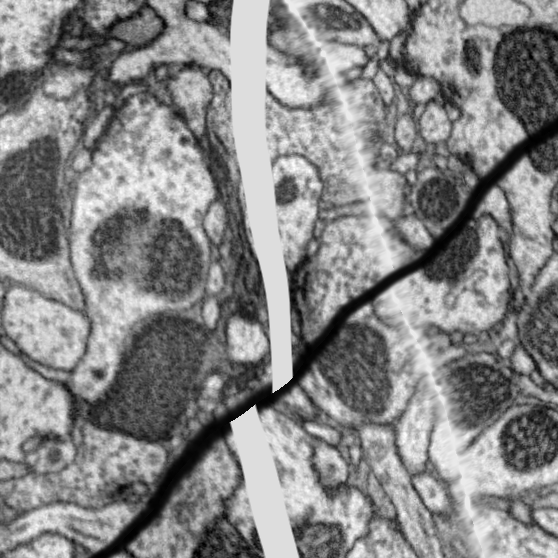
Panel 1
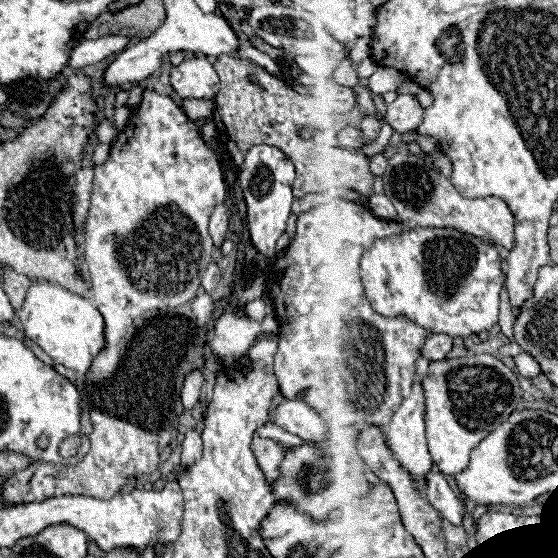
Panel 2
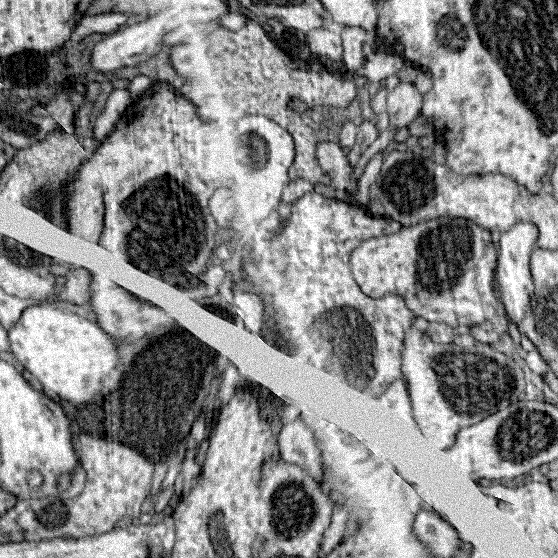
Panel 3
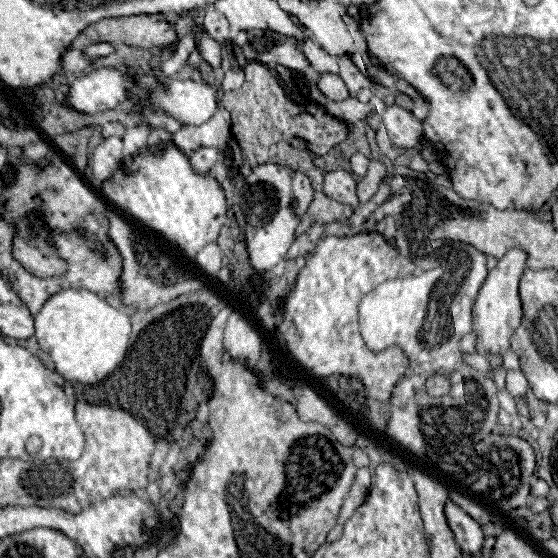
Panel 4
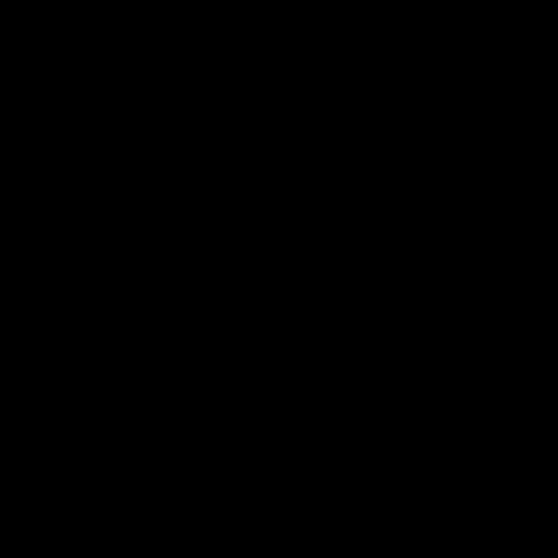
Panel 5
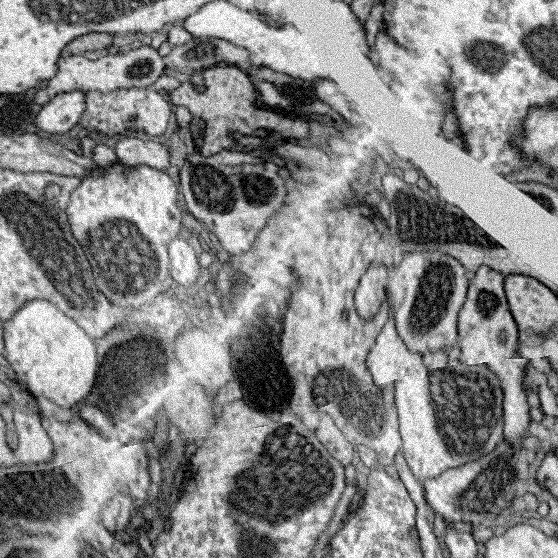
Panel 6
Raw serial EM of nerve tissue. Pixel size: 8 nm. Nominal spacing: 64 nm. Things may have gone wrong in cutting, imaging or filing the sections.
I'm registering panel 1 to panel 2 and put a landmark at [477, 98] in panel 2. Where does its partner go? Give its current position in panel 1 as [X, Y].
[498, 118]

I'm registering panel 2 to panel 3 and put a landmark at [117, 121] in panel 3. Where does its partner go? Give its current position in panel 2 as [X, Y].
[119, 143]

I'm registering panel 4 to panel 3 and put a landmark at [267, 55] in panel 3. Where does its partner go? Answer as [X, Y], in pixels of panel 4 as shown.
[272, 101]

